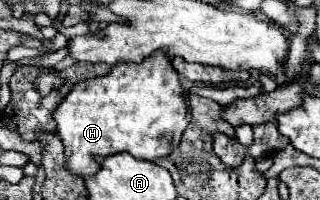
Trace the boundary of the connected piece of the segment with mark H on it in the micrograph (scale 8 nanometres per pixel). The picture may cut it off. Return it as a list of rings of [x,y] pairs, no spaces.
[[[153,53],[153,57],[147,57],[143,63],[117,63],[111,67],[111,71],[113,73],[109,75],[77,83],[53,113],[57,135],[65,145],[65,165],[71,173],[77,173],[83,179],[95,175],[101,167],[97,157],[123,151],[147,161],[167,157],[179,145],[179,139],[189,125],[189,109],[185,103],[183,87],[165,53]]]

